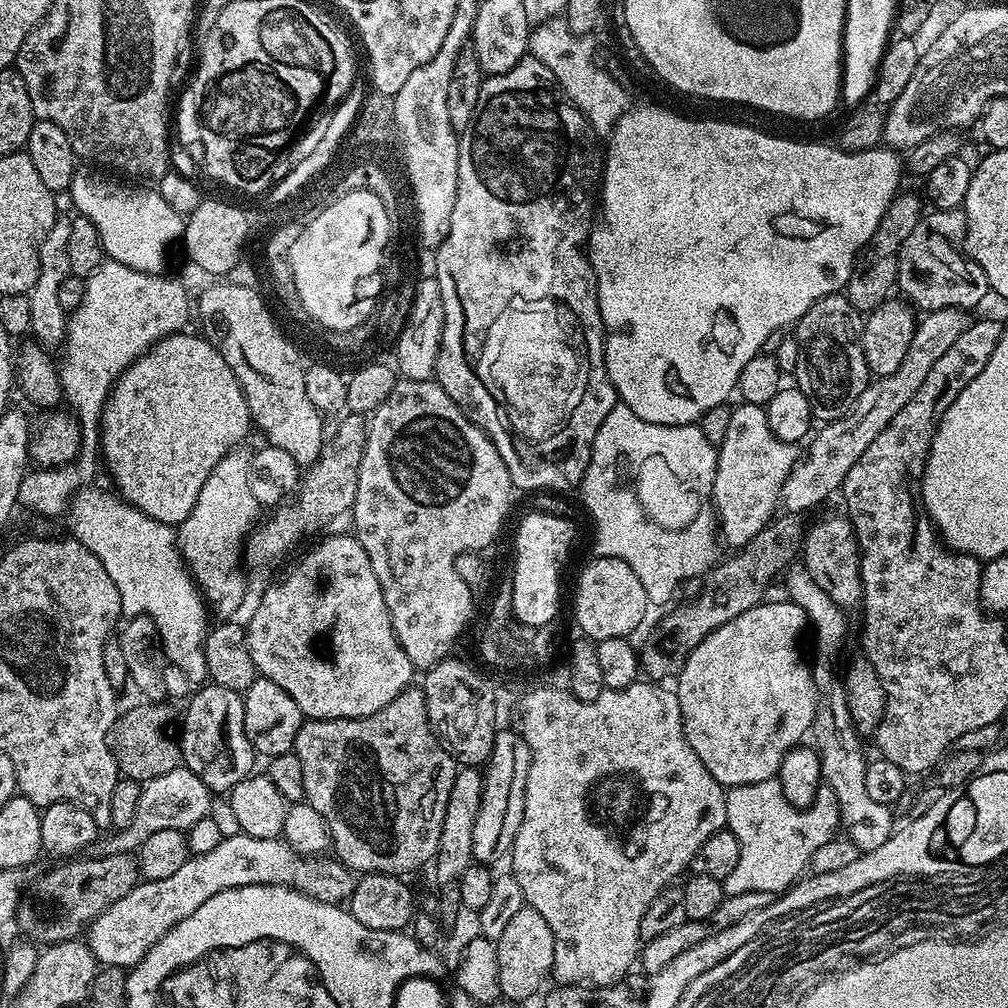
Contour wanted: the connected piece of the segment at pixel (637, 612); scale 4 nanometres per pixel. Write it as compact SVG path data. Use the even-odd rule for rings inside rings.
M596 556L581 570L576 580L576 624L587 639L599 642L606 638L631 637L648 611L646 590L642 582L638 582L638 574L634 574L626 562Z

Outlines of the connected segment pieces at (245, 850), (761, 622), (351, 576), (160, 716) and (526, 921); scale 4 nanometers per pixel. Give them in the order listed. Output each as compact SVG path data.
M239 834L232 837L223 837L215 841L205 852L189 855L186 862L170 878L158 878L157 880L144 880L137 884L130 894L118 898L105 912L98 914L98 918L92 921L90 932L92 931L92 940L90 947L95 954L97 961L101 965L114 968L131 969L144 957L146 953L157 944L182 918L190 918L206 898L214 898L222 890L231 888L241 888L242 886L254 886L255 884L285 884L288 888L293 888L296 892L301 892L306 896L312 896L318 902L327 904L340 904L347 901L352 894L354 883L354 873L352 869L341 864L334 858L321 854L315 858L309 858L295 852L292 847L285 842L283 838L254 838Z
M789 601L773 605L755 604L750 610L746 610L746 614L740 614L738 618L734 618L728 622L726 626L720 626L718 630L707 636L688 655L679 676L675 677L674 691L682 710L682 722L684 723L686 738L690 742L694 754L698 754L702 766L706 766L706 770L710 770L712 777L719 784L723 784L725 789L737 788L743 784L753 784L754 782L766 782L773 779L780 771L784 755L790 749L797 747L803 741L800 740L803 736L805 739L811 733L812 723L816 717L816 697L818 695L816 691L816 678L809 661L807 664L804 661L803 654L800 653L800 639L804 636L804 627L809 627L809 624L808 615L797 604Z
M328 534L321 544L314 545L281 580L274 581L261 594L260 601L257 602L256 609L252 612L252 617L246 620L246 629L250 656L253 658L257 673L270 678L270 682L278 682L278 686L282 686L282 690L286 690L286 694L290 694L290 698L298 702L298 710L309 720L353 720L369 716L382 710L382 706L394 702L394 698L398 698L398 694L402 694L404 689L413 683L412 662L396 637L392 615L388 612L386 602L382 598L382 586L378 586L374 566L370 566L370 558L362 542L352 534Z
M140 702L140 705L137 708L132 708L128 713L121 715L119 719L116 721L116 726L112 730L112 734L110 737L110 747L112 749L112 753L114 754L114 758L116 759L117 766L120 767L120 775L121 777L127 778L129 780L135 780L137 782L147 782L153 780L154 778L158 778L162 774L166 774L170 770L174 770L175 768L181 767L182 757L180 755L180 745L178 743L177 737L174 735L174 728L172 732L172 708L173 705L168 702L163 703L147 703Z
M525 906L514 914L514 918L506 925L506 930L502 930L502 938L495 942L496 953L498 954L498 978L500 979L500 995L509 1002L515 1000L528 1000L544 984L544 979L552 976L554 966L554 932L550 926L546 926L546 918L538 914L538 910Z

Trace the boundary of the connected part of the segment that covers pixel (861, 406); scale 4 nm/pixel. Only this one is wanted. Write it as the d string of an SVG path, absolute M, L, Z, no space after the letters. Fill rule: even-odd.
M947 308L925 312L915 321L910 338L910 350L906 350L906 358L902 358L902 366L894 370L894 374L886 374L869 379L866 390L862 390L854 406L842 418L827 421L820 433L817 431L811 437L812 445L806 448L802 459L792 468L786 478L784 489L780 495L782 508L788 514L804 514L807 508L823 502L827 496L832 496L841 491L844 486L846 474L850 474L850 466L870 450L870 446L894 422L894 414L922 390L922 382L926 382L926 374L966 334L970 323L969 313L963 308Z

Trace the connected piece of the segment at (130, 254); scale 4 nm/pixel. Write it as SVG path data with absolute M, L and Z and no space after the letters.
M78 170L74 174L74 178L72 179L71 193L72 193L72 206L73 209L79 215L85 216L86 218L90 218L92 222L94 222L94 226L98 226L98 234L102 238L102 244L104 246L104 251L106 253L107 259L109 260L117 260L118 262L122 262L126 266L130 266L134 270L138 270L139 272L155 272L157 274L163 273L165 271L164 268L168 264L168 251L172 248L172 243L179 241L184 234L184 220L177 214L174 210L170 210L170 205L167 204L166 198L162 198L159 194L159 191L155 187L152 186L140 186L144 188L135 188L135 183L125 182L120 178L112 178L116 180L107 180L105 173L100 170L92 170L96 172L84 172L84 170Z

